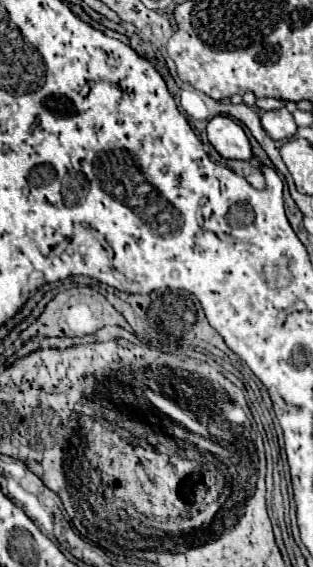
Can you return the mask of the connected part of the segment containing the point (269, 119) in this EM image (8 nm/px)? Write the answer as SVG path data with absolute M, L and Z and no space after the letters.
M285 106L279 108L279 110L267 110L267 112L263 112L261 114L261 124L263 124L265 132L273 140L291 138L291 136L295 136L295 130L297 130L293 114Z

